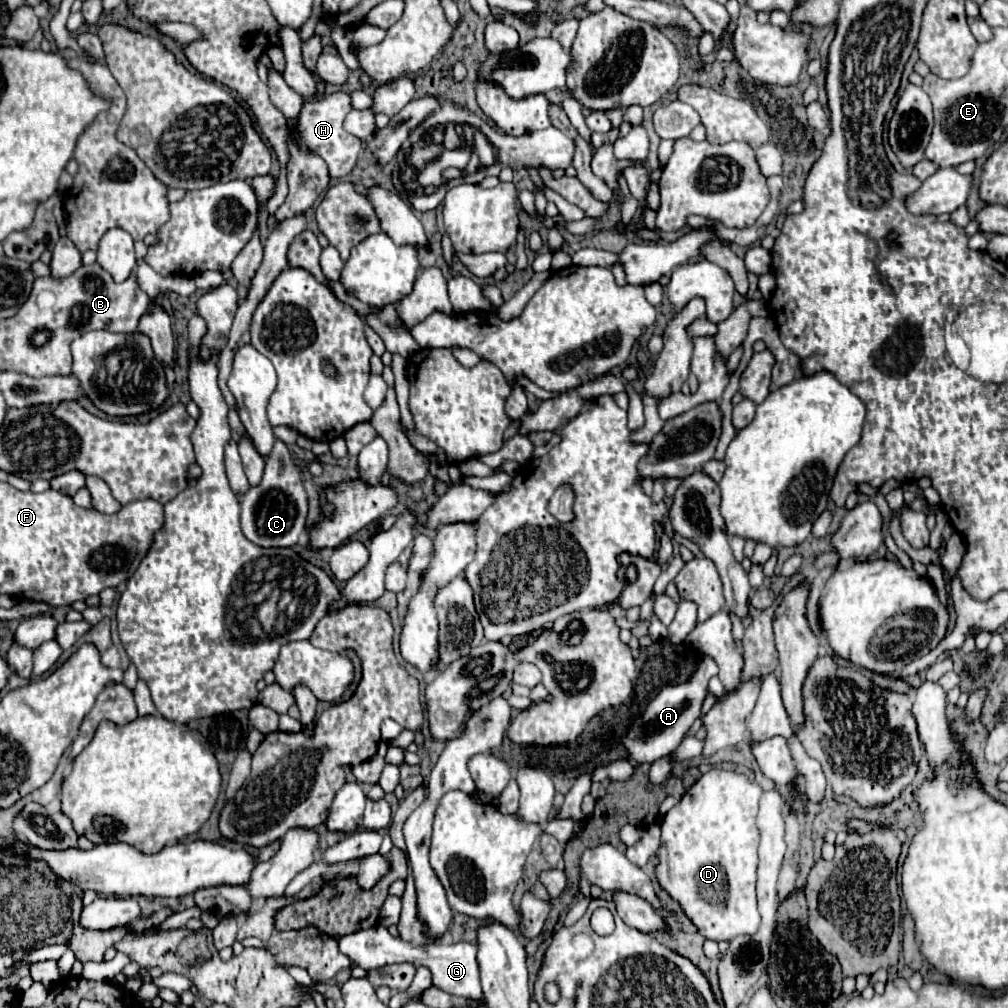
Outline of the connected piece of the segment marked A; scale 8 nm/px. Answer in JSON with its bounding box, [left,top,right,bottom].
[624,655,719,764]

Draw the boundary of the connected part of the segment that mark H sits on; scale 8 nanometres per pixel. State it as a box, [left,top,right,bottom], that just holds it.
[298,92,364,178]

